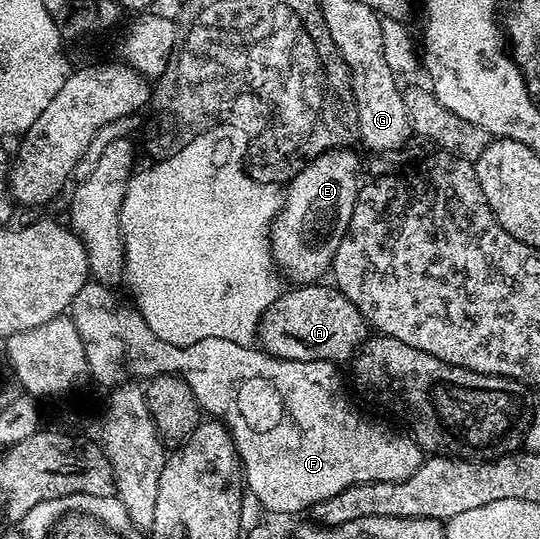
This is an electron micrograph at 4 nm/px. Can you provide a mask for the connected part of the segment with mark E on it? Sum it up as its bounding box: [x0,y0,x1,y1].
[270,147,360,285]

